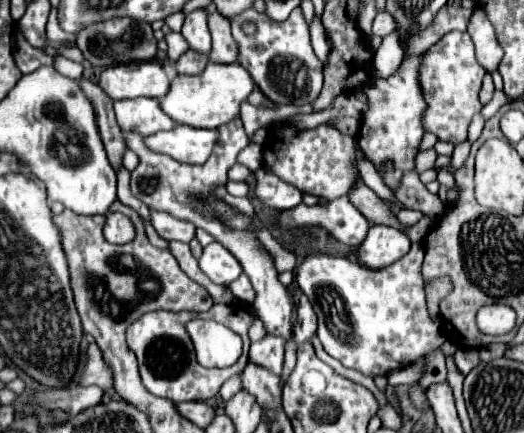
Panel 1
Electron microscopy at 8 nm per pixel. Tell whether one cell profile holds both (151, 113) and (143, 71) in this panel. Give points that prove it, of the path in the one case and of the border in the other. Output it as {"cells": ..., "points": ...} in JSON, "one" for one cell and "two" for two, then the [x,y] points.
{"cells":"two","points":[[113,101],[141,97],[159,99]]}

